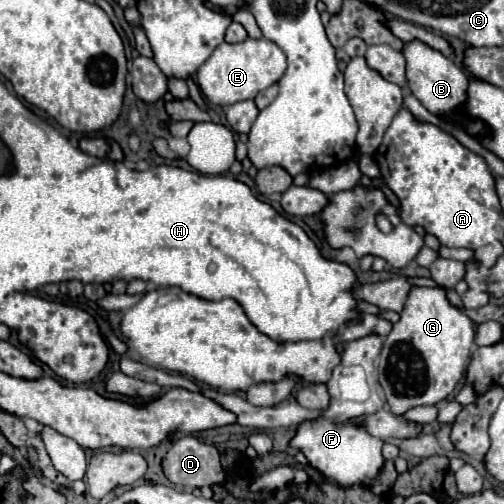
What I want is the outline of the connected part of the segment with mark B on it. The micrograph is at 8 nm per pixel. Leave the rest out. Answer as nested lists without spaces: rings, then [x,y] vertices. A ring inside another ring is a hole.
[[[412,39],[412,41],[404,43],[402,55],[406,59],[408,87],[420,99],[420,103],[434,115],[440,115],[440,117],[446,115],[450,119],[456,119],[458,107],[462,107],[464,101],[466,101],[468,79],[466,79],[464,71],[458,65],[454,65],[446,55],[428,47],[426,43],[422,43],[418,39]]]

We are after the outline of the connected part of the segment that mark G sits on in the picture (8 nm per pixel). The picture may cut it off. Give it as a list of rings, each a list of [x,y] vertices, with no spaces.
[[[412,287],[400,321],[384,339],[378,359],[378,381],[390,411],[404,415],[412,407],[444,401],[462,381],[472,345],[472,321],[448,303],[442,287]]]

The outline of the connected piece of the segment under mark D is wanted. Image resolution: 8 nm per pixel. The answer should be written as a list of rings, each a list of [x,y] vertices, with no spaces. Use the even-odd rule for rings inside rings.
[[[192,435],[178,439],[170,447],[162,467],[174,485],[204,487],[224,481],[224,471],[216,447],[200,443]]]

